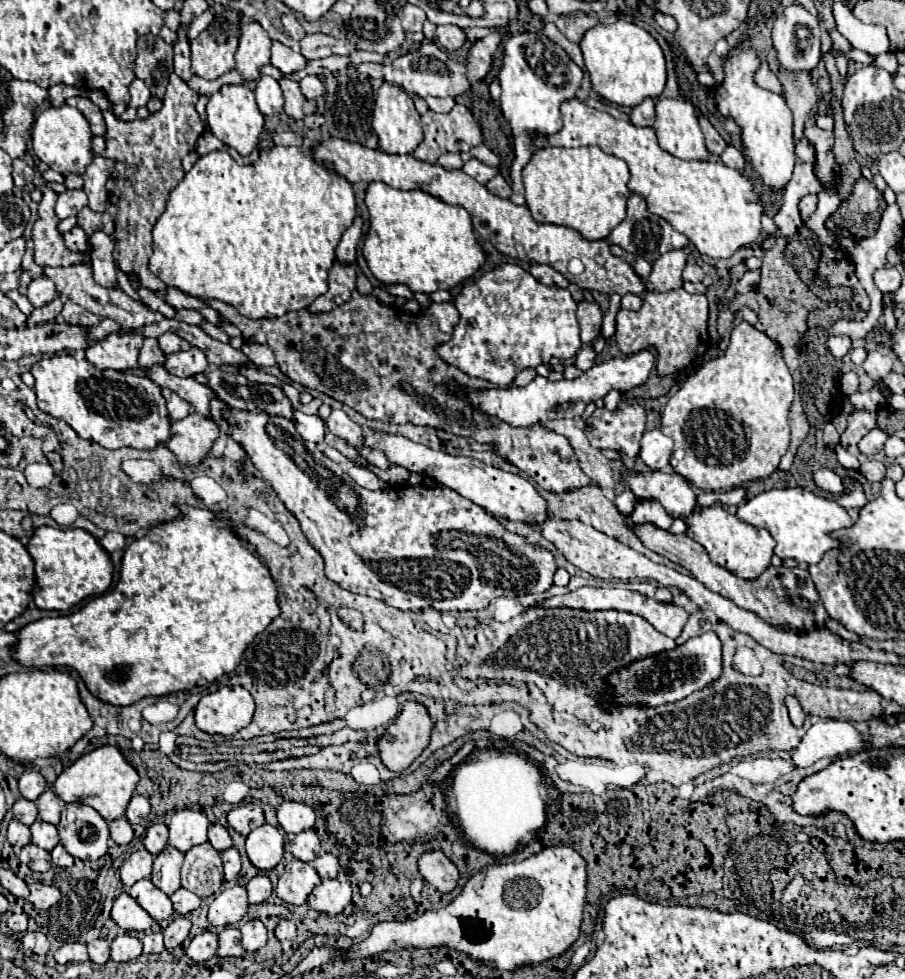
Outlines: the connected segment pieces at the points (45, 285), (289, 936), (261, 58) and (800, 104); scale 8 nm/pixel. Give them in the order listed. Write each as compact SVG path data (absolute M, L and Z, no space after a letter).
M41 276L41 278L35 278L29 288L27 288L27 298L29 302L33 304L33 308L41 308L45 304L49 304L51 300L55 300L59 294L55 290L55 284L47 278L47 276Z
M281 920L275 928L277 940L293 940L295 938L295 924L293 920Z
M243 24L241 28L241 38L239 38L239 48L235 54L237 60L237 70L245 78L245 82L253 82L261 78L261 68L269 64L269 48L271 48L271 38L267 38L267 32L257 24Z
M769 50L767 54L767 64L771 68L771 72L779 78L781 86L783 86L783 100L787 102L787 106L793 112L793 136L795 142L799 142L803 138L803 124L809 118L813 106L817 104L817 96L815 96L815 86L811 82L811 74L809 72L789 72L783 70L777 62L775 50Z

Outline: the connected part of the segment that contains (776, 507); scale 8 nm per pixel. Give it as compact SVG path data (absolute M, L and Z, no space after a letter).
M773 488L769 492L761 492L739 506L735 516L755 528L767 528L767 532L777 542L775 554L779 558L793 558L803 566L817 564L829 548L837 546L829 532L853 524L853 518L847 514L847 510L841 508L835 500L815 496L813 492L807 492L803 488Z

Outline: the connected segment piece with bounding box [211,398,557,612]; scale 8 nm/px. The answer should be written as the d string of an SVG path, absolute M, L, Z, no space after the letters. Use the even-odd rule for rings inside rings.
M211 400L211 412L213 416L219 420L219 428L229 434L235 442L243 444L243 448L247 450L247 456L251 458L253 466L261 472L263 480L267 480L273 490L277 492L277 496L281 498L281 502L287 506L289 512L293 512L293 516L299 520L301 524L301 530L303 534L309 538L309 542L313 544L313 548L323 556L325 560L325 574L337 582L341 588L349 590L349 592L355 592L355 594L365 594L365 596L371 596L371 598L377 598L377 600L383 600L385 604L389 606L395 606L399 610L423 610L423 608L435 608L435 610L457 610L457 612L463 612L463 610L483 610L489 606L489 602L493 598L499 598L499 596L523 596L523 594L541 594L545 590L549 590L553 586L553 576L557 572L557 564L555 564L555 558L553 554L543 548L543 546L535 546L535 544L529 544L525 536L519 536L515 532L509 532L495 516L491 516L489 512L485 512L481 506L473 504L471 500L455 494L451 488L445 488L445 486L423 486L423 484L417 484L417 486L411 486L407 482L403 484L397 484L397 486L387 486L385 490L367 490L367 488L361 488L359 484L355 484L351 480L351 476L333 460L329 460L319 448L317 444L313 442L307 442L301 438L301 434L297 434L295 430L295 424L293 420L287 420L287 418L279 418L279 416L271 416L271 414L265 414L265 412L247 412L247 410L237 410L237 408L227 408L227 414L231 418L237 420L237 426L231 426L223 420L223 410L227 408L225 402L221 400Z

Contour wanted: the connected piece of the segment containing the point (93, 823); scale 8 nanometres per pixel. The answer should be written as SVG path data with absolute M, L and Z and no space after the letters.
M81 802L67 804L57 826L59 842L79 860L99 860L107 854L109 828L97 810Z

